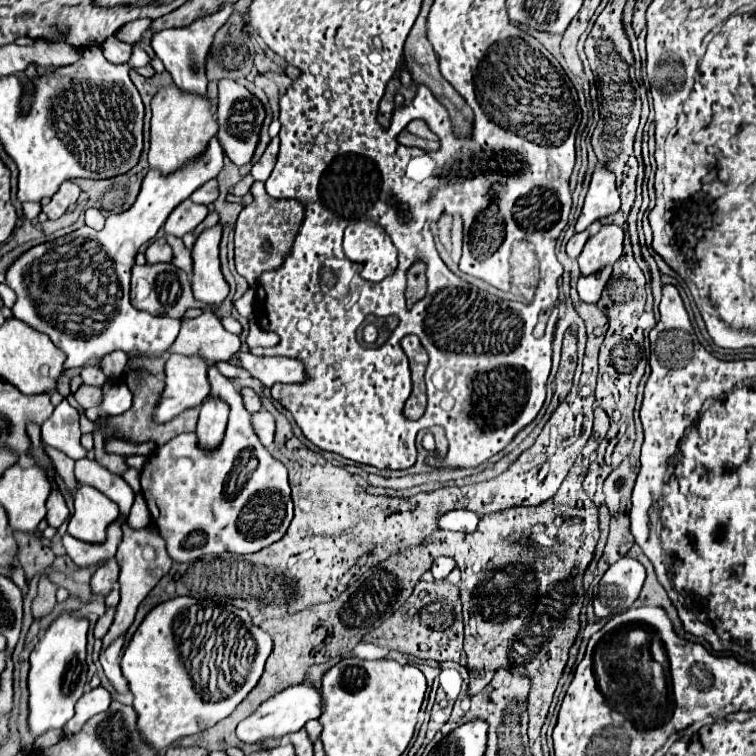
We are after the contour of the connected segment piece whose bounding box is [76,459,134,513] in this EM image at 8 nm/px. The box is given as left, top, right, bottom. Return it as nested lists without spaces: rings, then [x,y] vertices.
[[[92,459],[76,461],[76,481],[84,481],[86,485],[92,485],[94,489],[102,491],[106,497],[116,501],[120,507],[120,513],[130,511],[134,501],[134,491],[120,475],[110,473],[104,465]]]

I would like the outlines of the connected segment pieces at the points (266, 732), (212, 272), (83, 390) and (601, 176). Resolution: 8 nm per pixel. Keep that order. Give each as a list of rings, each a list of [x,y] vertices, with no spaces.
[[[300,683],[290,689],[284,689],[282,693],[278,693],[278,697],[272,697],[270,701],[262,703],[258,711],[254,711],[248,719],[244,719],[238,725],[236,735],[244,743],[258,743],[272,737],[284,737],[288,733],[302,729],[310,719],[318,719],[320,715],[322,715],[322,693],[314,685]]]
[[[222,225],[204,229],[192,247],[192,291],[194,297],[206,305],[222,303],[228,295],[228,283],[220,271],[218,245]]]
[[[82,385],[76,393],[74,393],[76,401],[80,407],[90,409],[90,407],[98,407],[102,401],[102,389],[100,387],[90,387],[90,385]]]
[[[596,167],[590,189],[576,223],[576,231],[584,231],[590,223],[608,217],[620,209],[620,195],[616,191],[614,173],[606,167]]]

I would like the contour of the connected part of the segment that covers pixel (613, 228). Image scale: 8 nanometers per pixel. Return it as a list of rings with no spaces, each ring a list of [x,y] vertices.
[[[602,225],[602,229],[586,241],[578,257],[582,275],[590,275],[606,265],[614,265],[622,255],[622,241],[624,231],[618,225]]]

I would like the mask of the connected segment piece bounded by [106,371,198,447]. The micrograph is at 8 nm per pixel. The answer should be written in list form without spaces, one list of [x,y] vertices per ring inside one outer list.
[[[132,371],[132,375],[130,375],[130,373],[124,373],[122,379],[126,379],[126,385],[132,389],[134,403],[132,403],[132,407],[130,407],[128,413],[124,413],[124,415],[120,415],[120,417],[110,417],[110,419],[108,419],[108,427],[106,427],[106,429],[108,429],[110,437],[112,437],[112,429],[118,427],[118,429],[128,437],[128,441],[132,441],[132,443],[154,441],[154,443],[160,447],[160,445],[168,443],[172,437],[176,437],[176,435],[180,435],[180,433],[184,433],[184,431],[196,431],[198,407],[186,409],[184,413],[176,415],[172,421],[166,421],[166,423],[154,421],[154,409],[156,409],[158,399],[160,399],[160,395],[162,395],[162,391],[164,391],[164,381],[156,379],[154,375],[150,375],[150,373],[146,373],[146,371]]]

